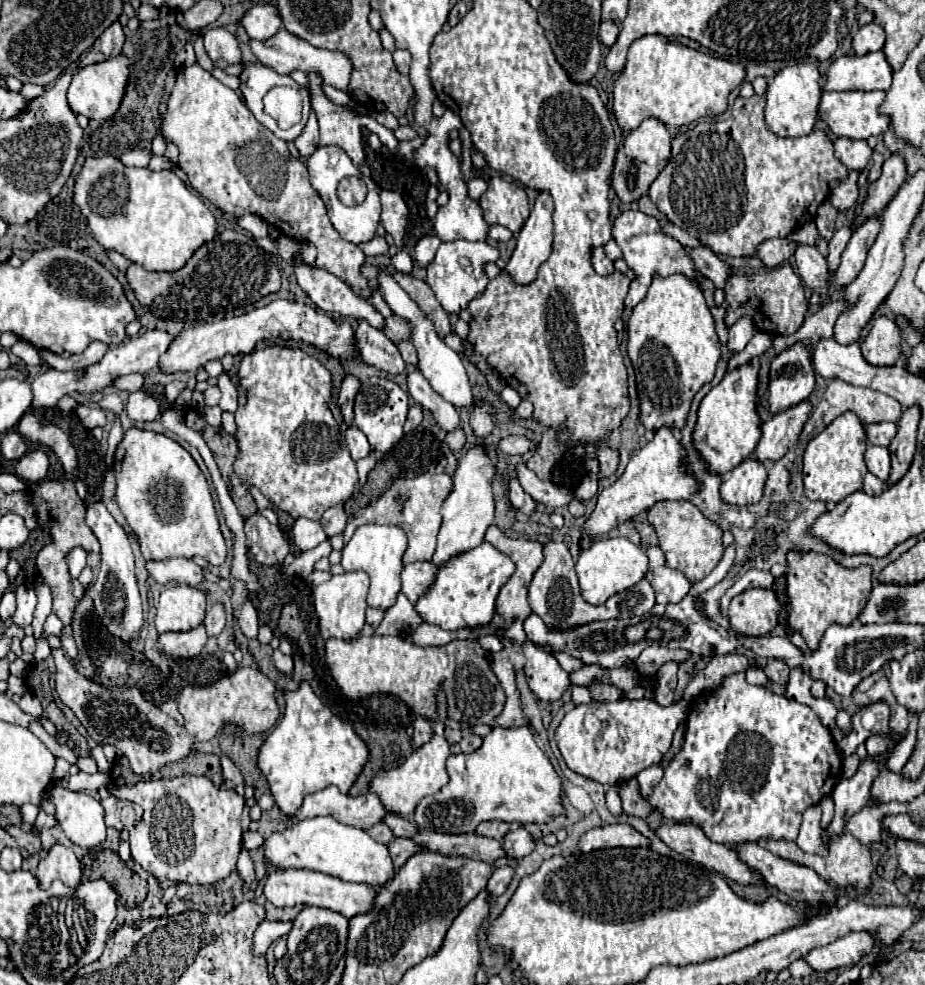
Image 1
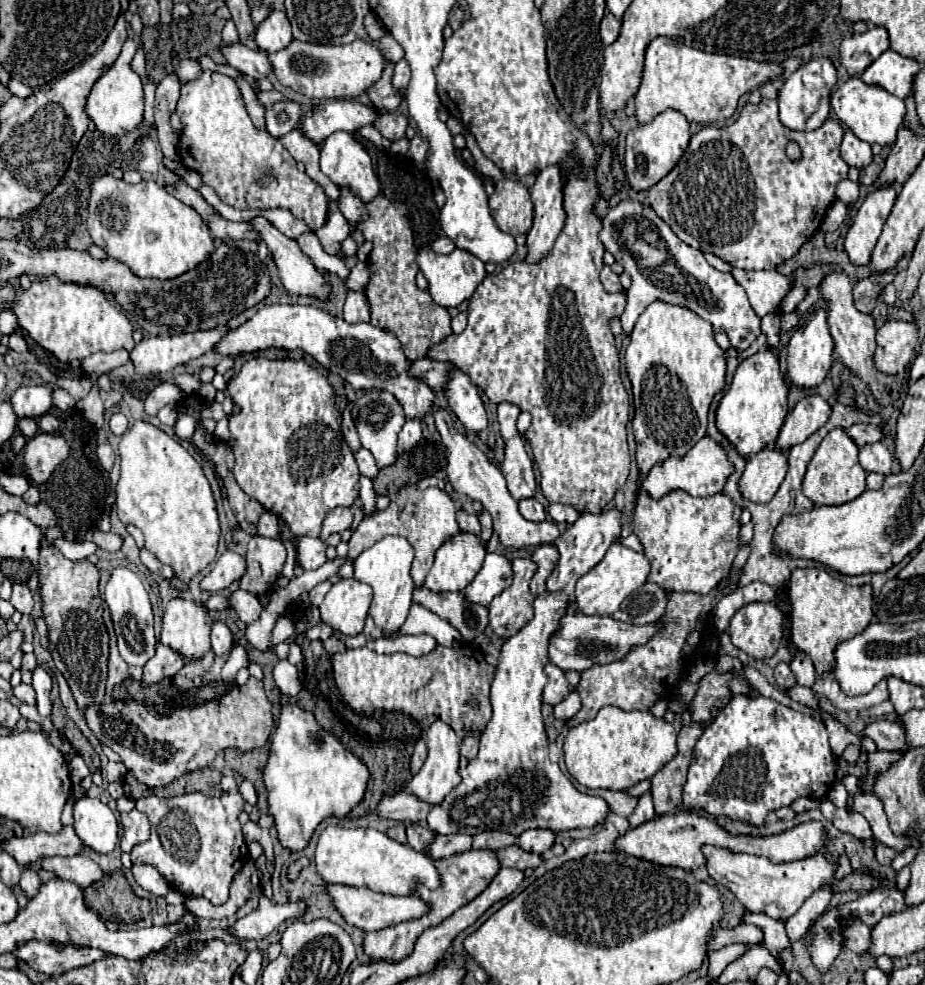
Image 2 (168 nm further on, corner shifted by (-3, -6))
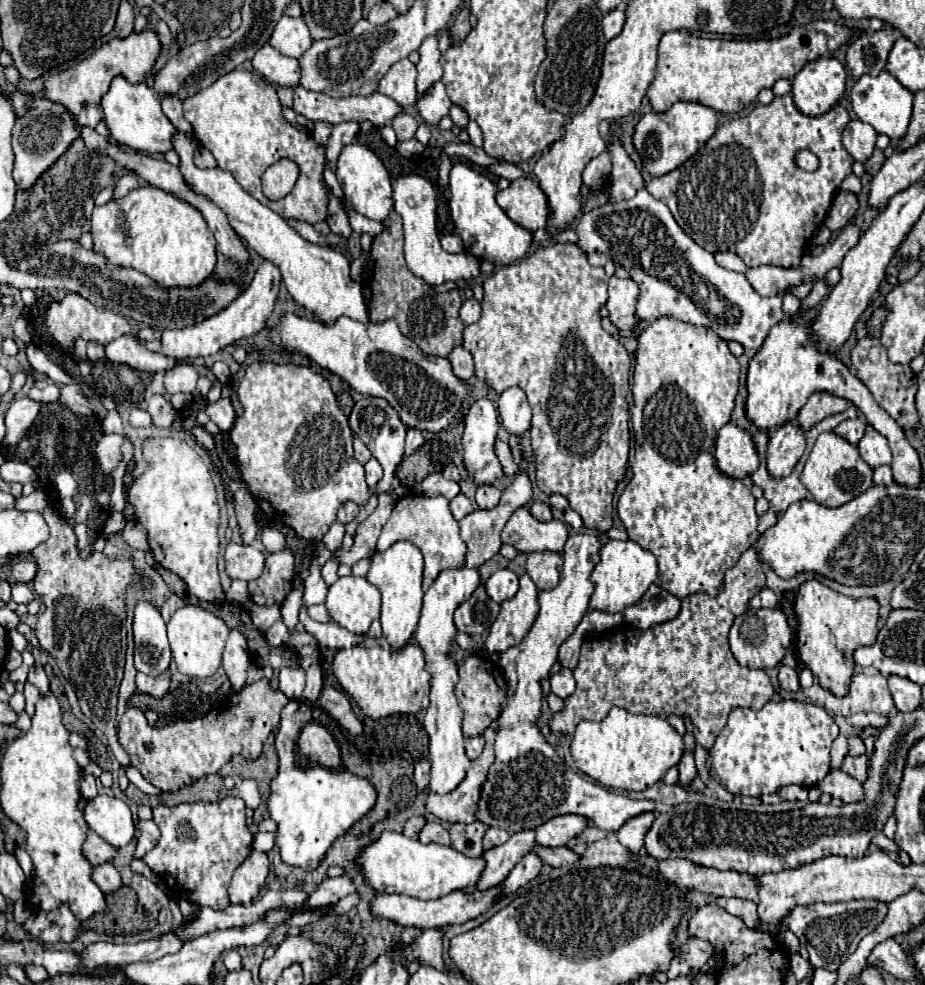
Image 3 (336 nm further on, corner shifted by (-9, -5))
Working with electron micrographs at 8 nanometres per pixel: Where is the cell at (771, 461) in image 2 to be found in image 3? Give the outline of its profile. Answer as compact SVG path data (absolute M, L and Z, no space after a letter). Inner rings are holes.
M787 421L771 429L769 449L767 449L767 467L773 477L785 477L797 465L805 451L805 431Z

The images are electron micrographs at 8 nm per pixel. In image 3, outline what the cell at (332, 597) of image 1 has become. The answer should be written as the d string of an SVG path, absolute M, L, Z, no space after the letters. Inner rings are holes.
M339 577L327 593L327 611L331 619L351 633L363 635L381 611L381 593L365 577Z

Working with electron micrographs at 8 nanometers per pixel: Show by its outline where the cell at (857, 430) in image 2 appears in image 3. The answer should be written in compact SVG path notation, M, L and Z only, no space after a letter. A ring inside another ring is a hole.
M857 417L855 419L845 419L833 431L837 435L841 435L843 439L847 439L851 445L857 445L859 439L863 437L863 433L865 433L865 423L861 419L857 419Z

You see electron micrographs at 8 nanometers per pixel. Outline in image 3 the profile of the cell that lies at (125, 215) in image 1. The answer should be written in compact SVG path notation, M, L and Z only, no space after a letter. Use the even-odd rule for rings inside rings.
M139 187L133 189L119 201L109 201L107 205L95 207L91 217L91 235L93 251L107 257L117 267L133 267L147 277L151 277L159 287L197 287L201 285L215 269L215 237L209 231L203 215L189 203L173 197L171 193L157 187Z

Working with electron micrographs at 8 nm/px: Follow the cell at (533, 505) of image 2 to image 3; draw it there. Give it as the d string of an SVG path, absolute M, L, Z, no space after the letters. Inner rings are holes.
M535 501L535 503L533 503L533 507L531 507L531 515L533 515L535 519L539 519L539 521L551 521L551 519L553 519L553 515L551 515L551 507L545 505L545 503L541 503L541 501Z

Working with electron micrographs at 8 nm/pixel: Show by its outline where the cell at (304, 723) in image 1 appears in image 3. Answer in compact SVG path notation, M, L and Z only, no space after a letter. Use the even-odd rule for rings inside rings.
M289 701L281 713L281 727L275 737L279 753L279 773L271 781L269 813L277 823L277 847L283 863L301 867L303 871L313 871L325 859L325 853L333 841L345 835L363 815L367 815L377 799L373 785L345 769L325 769L321 765L307 765L301 769L297 765L297 737L303 725L311 721L309 705L301 701Z

